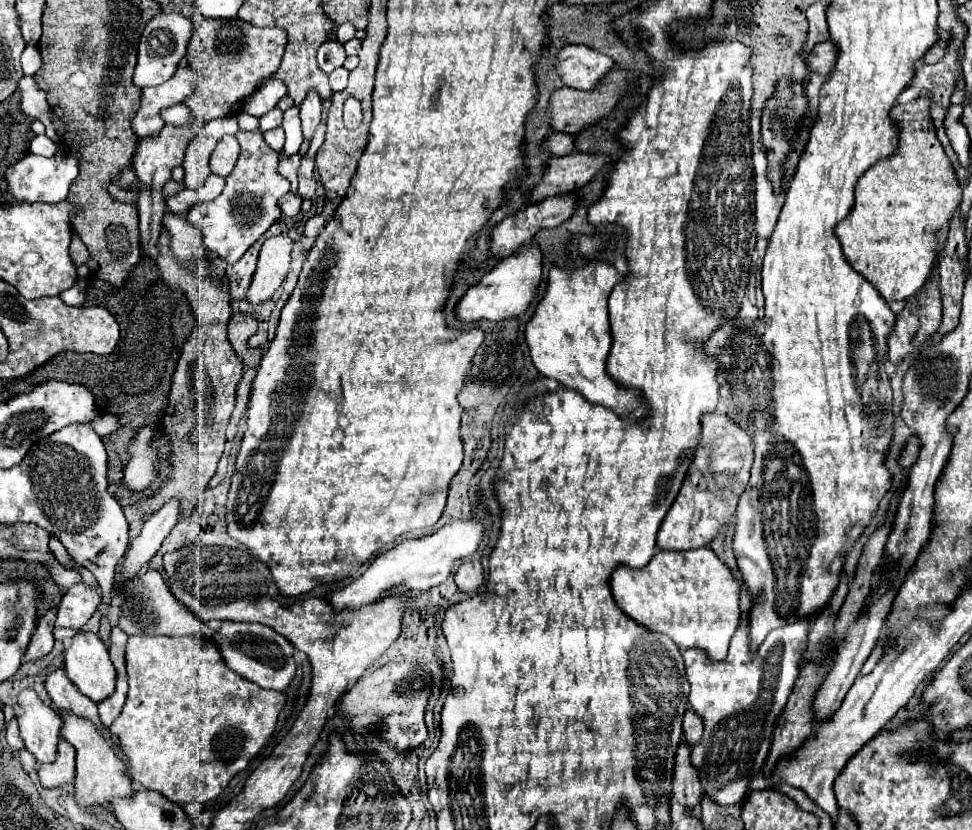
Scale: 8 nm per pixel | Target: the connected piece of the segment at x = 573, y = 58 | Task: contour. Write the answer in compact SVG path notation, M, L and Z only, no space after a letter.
M564 46L558 52L556 64L552 66L562 84L578 90L592 90L600 78L608 74L608 70L614 66L612 58L590 50L586 46Z

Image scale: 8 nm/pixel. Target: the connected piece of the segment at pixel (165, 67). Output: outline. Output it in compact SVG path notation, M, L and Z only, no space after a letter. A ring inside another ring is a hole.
M160 12L144 28L138 44L138 62L134 72L134 84L138 88L158 86L166 82L178 68L180 60L186 56L186 46L192 36L192 20L184 18L178 12Z

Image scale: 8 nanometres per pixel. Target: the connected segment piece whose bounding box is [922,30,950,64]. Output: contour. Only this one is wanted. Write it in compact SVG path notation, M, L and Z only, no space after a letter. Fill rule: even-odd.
M942 30L938 32L938 42L936 42L936 44L926 52L926 56L922 58L924 64L934 64L934 62L938 62L938 60L944 56L944 46L946 46L946 42L948 42L948 36L950 36L948 32L946 32L946 34L944 34Z

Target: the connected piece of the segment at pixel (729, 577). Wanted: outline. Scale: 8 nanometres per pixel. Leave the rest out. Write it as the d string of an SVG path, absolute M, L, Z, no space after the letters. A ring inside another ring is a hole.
M662 550L660 554L654 554L654 558L640 570L632 570L630 566L618 566L612 572L610 588L614 602L624 608L624 614L638 622L640 626L670 636L678 648L702 648L708 652L712 660L724 660L728 654L728 644L732 634L736 632L740 624L740 590L742 582L734 578L730 568L710 550L686 550L686 552L674 552L674 550Z

